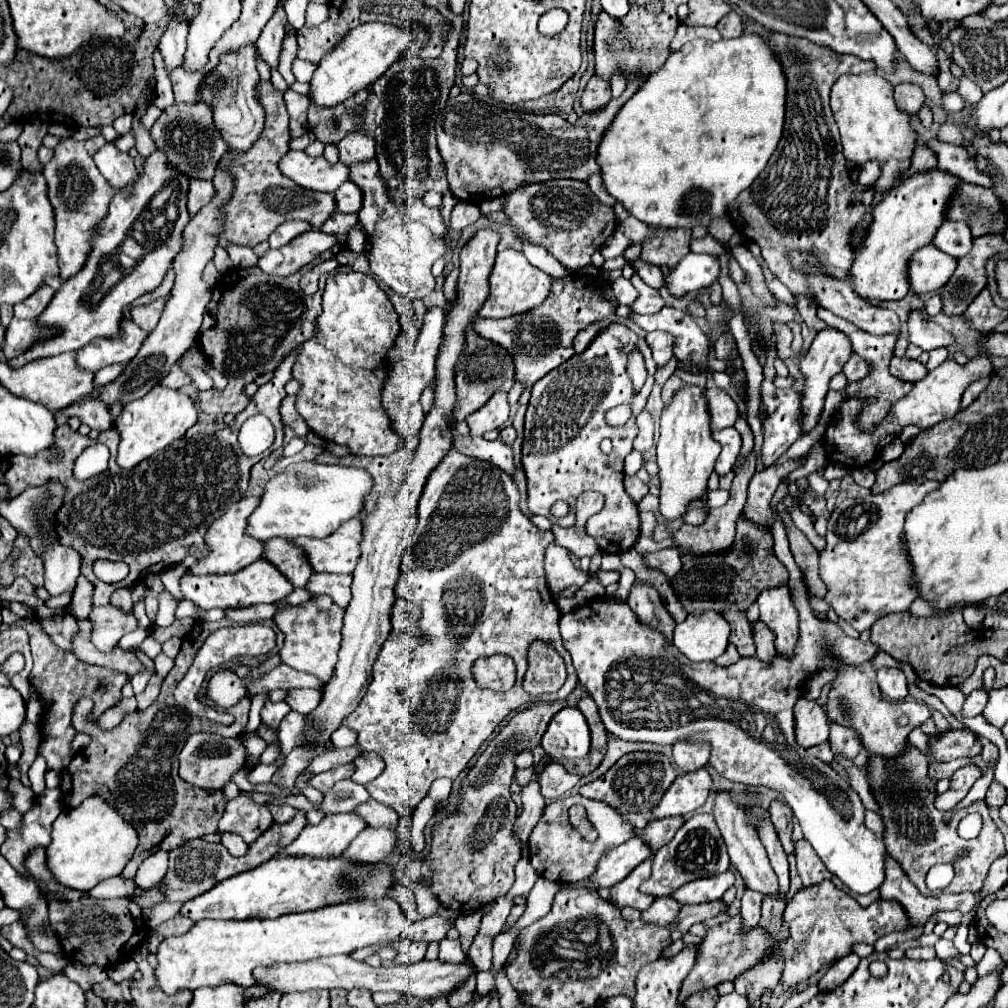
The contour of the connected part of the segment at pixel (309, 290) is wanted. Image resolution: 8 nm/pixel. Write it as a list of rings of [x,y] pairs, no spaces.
[[[324,262],[318,264],[318,266],[314,266],[310,272],[306,272],[306,274],[302,276],[302,280],[300,280],[300,288],[302,288],[308,296],[314,294],[314,292],[318,290],[318,278],[320,278],[320,274],[324,274],[324,272],[334,272],[334,270],[324,268]]]

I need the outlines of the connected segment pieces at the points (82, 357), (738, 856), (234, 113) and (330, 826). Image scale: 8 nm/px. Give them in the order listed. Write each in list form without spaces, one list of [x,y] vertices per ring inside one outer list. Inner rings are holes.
[[[132,320],[120,322],[120,334],[114,338],[96,338],[90,346],[84,346],[76,352],[76,364],[80,370],[98,372],[104,366],[126,364],[134,354],[138,354],[146,332]]]
[[[720,792],[714,800],[714,818],[716,818],[716,824],[722,832],[722,838],[728,846],[728,856],[730,856],[730,862],[734,864],[736,872],[740,874],[740,878],[744,880],[744,886],[754,890],[754,892],[760,892],[762,896],[778,896],[778,878],[774,878],[774,870],[768,862],[768,856],[766,856],[766,850],[754,830],[754,826],[750,824],[748,816],[746,816],[746,808],[744,806],[738,806],[730,792]]]
[[[246,44],[242,50],[222,54],[218,66],[206,74],[200,86],[200,100],[212,108],[214,124],[220,130],[224,142],[228,144],[226,152],[246,152],[250,150],[250,144],[258,140],[262,128],[264,128],[264,110],[258,102],[256,86],[260,82],[258,70],[256,70],[256,44]]]
[[[354,812],[324,816],[316,826],[306,824],[300,836],[282,848],[276,858],[284,856],[308,856],[308,858],[336,858],[346,850],[346,846],[366,828],[366,822]]]

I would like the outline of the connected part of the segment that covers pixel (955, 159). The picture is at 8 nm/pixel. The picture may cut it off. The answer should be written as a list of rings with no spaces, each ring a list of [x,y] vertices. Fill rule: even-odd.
[[[936,138],[926,140],[926,146],[936,154],[938,170],[944,170],[946,174],[956,176],[962,182],[972,182],[984,188],[994,186],[994,178],[990,176],[990,172],[980,170],[976,166],[976,160],[962,146],[944,144],[944,142],[938,142]]]

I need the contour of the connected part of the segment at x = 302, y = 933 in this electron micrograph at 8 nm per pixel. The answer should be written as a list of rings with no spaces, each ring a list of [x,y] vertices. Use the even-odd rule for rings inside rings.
[[[390,898],[340,902],[318,910],[286,914],[274,920],[204,920],[194,924],[186,934],[168,936],[160,942],[154,974],[160,990],[170,996],[182,988],[196,990],[200,986],[218,986],[222,982],[234,982],[248,988],[254,986],[252,970],[256,966],[350,954],[364,946],[394,942],[400,938],[426,942],[442,940],[450,926],[452,924],[440,916],[430,916],[422,922],[408,922],[398,902]]]

